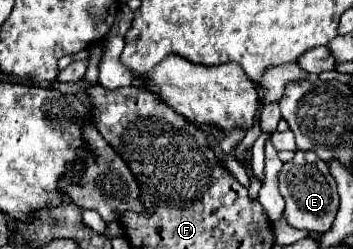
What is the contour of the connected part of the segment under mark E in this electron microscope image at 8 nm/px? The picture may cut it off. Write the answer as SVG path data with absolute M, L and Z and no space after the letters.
M297 151L291 165L285 167L285 217L297 229L327 231L337 213L337 185L327 163L317 159L313 151Z

